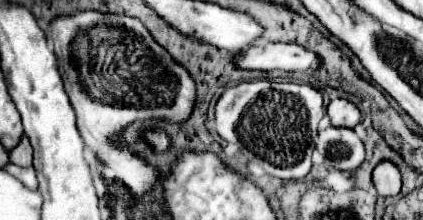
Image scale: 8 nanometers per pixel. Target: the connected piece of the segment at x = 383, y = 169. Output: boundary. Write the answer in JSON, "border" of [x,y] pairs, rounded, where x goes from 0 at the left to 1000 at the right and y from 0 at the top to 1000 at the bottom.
{"border":[[[901,727],[877,791],[882,845],[896,891],[939,891],[948,873],[948,782],[924,727]]]}

